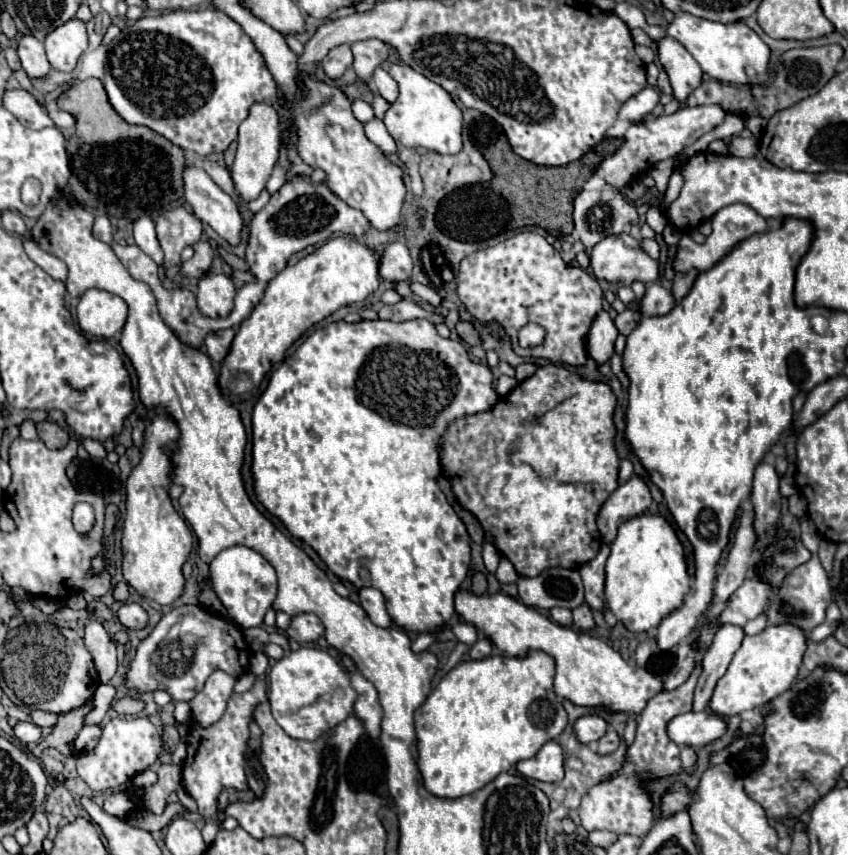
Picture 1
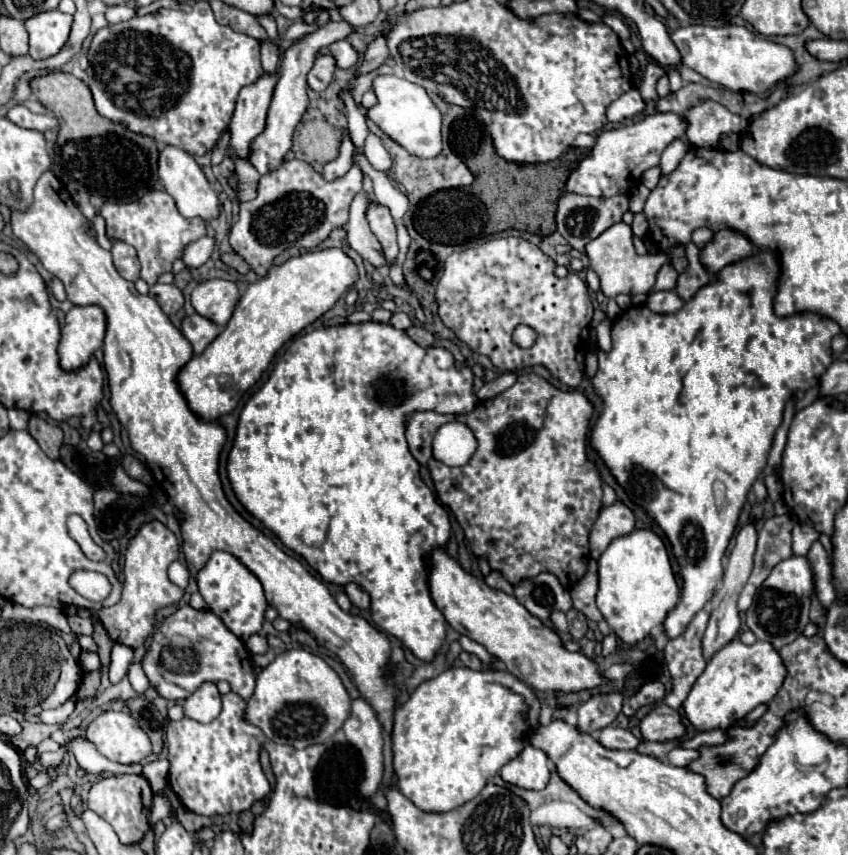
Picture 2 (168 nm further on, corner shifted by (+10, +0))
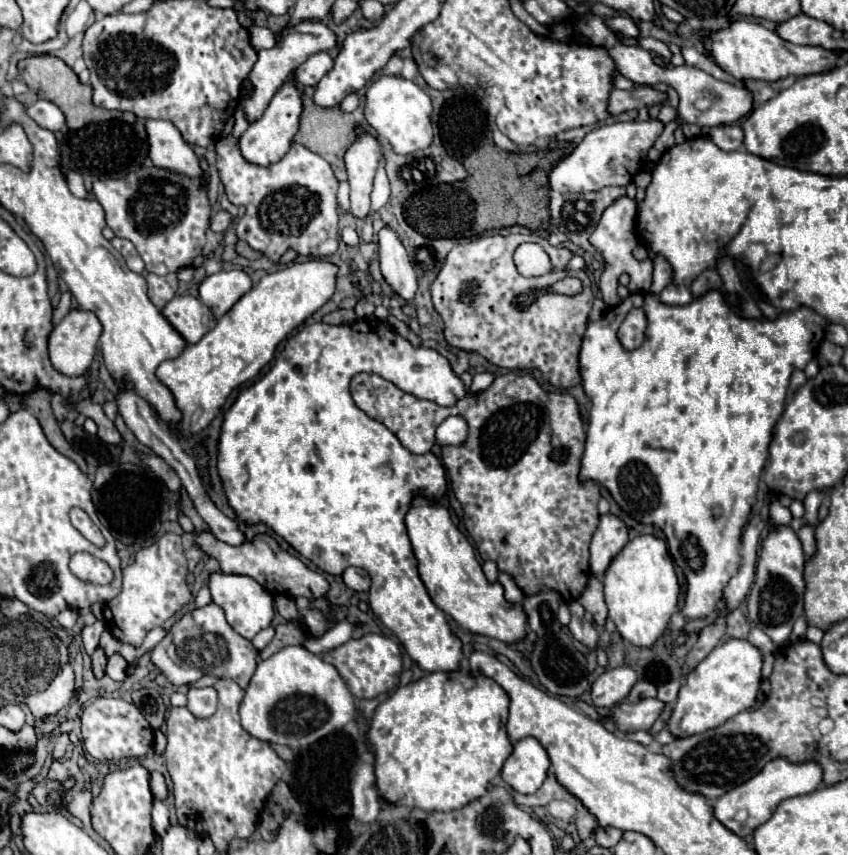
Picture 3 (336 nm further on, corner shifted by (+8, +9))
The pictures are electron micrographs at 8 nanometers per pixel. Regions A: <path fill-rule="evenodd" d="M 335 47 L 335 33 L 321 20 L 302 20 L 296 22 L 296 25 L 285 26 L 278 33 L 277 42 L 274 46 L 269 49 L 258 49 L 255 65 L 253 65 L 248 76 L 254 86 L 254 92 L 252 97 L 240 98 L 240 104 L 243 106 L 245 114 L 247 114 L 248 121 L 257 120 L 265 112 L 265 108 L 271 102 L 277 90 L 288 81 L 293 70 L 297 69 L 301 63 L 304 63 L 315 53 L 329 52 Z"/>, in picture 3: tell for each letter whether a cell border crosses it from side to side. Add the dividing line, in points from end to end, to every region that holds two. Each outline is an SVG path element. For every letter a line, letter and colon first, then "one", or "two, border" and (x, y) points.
A: one

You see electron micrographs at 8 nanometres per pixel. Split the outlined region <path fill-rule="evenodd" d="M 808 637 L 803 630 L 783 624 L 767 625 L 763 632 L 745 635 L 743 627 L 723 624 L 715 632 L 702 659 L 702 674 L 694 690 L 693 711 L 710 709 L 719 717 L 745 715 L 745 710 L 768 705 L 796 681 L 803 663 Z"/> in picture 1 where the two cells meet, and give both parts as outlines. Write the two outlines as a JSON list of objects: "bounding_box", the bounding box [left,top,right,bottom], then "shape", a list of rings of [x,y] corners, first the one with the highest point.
[{"bounding_box":[693,624,744,711],"shape":[[[723,624],[718,627],[711,645],[703,655],[702,674],[694,690],[693,711],[708,709],[716,683],[727,672],[727,667],[741,646],[744,636],[743,627],[739,625]]]},{"bounding_box":[708,624,808,718],"shape":[[[791,624],[767,625],[765,630],[759,634],[744,636],[741,646],[737,649],[733,659],[731,659],[731,664],[727,667],[727,672],[716,683],[708,709],[722,718],[737,716],[737,714],[745,715],[745,710],[755,708],[755,711],[757,711],[760,707],[768,705],[774,698],[787,692],[796,681],[798,670],[803,663],[807,640],[808,637],[803,630]]]}]

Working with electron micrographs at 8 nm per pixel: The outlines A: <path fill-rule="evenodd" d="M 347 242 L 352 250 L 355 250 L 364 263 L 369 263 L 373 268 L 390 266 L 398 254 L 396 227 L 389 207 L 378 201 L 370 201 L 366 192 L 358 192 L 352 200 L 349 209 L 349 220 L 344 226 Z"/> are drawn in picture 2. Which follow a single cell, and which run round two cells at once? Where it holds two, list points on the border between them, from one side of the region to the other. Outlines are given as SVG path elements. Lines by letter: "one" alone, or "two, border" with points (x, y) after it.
A: two, border (370, 201), (366, 205), (364, 216), (369, 229), (379, 242), (390, 263)

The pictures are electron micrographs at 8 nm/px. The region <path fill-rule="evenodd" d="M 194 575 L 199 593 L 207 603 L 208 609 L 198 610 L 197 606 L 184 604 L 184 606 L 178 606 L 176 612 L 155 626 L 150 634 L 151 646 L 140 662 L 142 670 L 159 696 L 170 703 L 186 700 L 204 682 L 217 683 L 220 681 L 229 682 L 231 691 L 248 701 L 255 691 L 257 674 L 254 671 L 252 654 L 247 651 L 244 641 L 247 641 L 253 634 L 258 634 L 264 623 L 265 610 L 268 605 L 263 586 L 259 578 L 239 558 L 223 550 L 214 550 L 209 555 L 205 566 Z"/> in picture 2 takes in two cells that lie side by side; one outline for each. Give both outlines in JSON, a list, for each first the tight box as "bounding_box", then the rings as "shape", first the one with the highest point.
[{"bounding_box":[195,550,266,641],"shape":[[[214,550],[203,568],[195,572],[199,593],[208,609],[214,612],[237,638],[247,641],[258,634],[264,623],[266,602],[265,591],[259,578],[235,555],[223,550]]]},{"bounding_box":[140,604,257,703],"shape":[[[184,604],[184,606],[178,606],[176,612],[162,621],[150,634],[151,646],[140,662],[150,685],[155,688],[159,696],[170,703],[178,703],[186,700],[204,682],[226,681],[229,682],[232,692],[246,701],[251,698],[256,688],[257,675],[254,671],[252,654],[247,651],[244,640],[237,638],[236,634],[225,626],[221,618],[218,618],[210,609],[198,610],[197,606]]]}]

